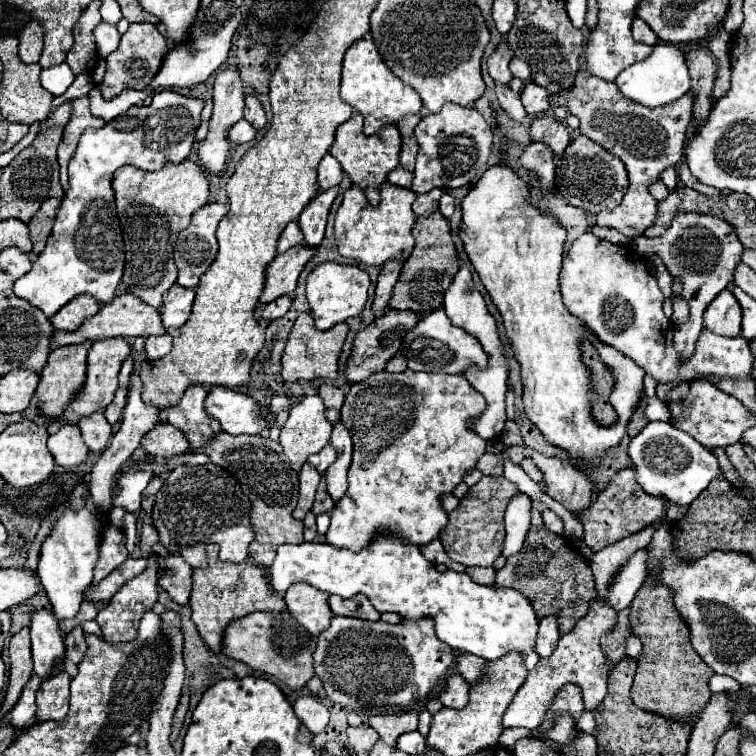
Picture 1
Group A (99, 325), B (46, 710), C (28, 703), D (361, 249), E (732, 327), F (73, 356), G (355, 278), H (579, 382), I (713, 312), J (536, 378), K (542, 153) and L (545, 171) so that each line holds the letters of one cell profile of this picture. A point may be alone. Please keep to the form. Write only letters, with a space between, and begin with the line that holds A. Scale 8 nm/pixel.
A
B
C
D
E I
F
G
H J
K L

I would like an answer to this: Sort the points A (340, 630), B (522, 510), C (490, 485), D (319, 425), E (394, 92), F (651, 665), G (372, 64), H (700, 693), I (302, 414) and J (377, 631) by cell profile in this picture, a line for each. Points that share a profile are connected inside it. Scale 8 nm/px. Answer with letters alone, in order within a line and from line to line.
A J
B
C
D I
E G
F H

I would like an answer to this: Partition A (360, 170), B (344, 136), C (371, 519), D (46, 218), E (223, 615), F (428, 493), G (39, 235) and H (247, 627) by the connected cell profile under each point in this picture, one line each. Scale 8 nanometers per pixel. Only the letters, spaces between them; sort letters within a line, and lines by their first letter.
A B
C F
D G
E
H

